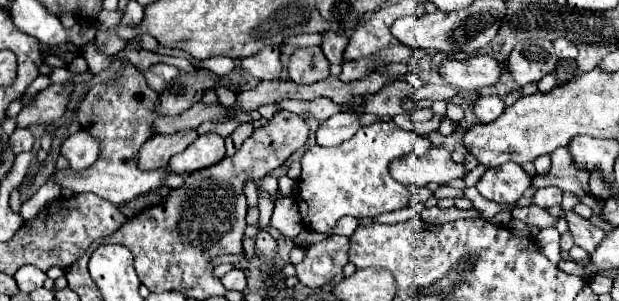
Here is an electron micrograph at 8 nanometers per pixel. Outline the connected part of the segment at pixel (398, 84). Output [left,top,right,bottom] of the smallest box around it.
[362,80,414,116]

